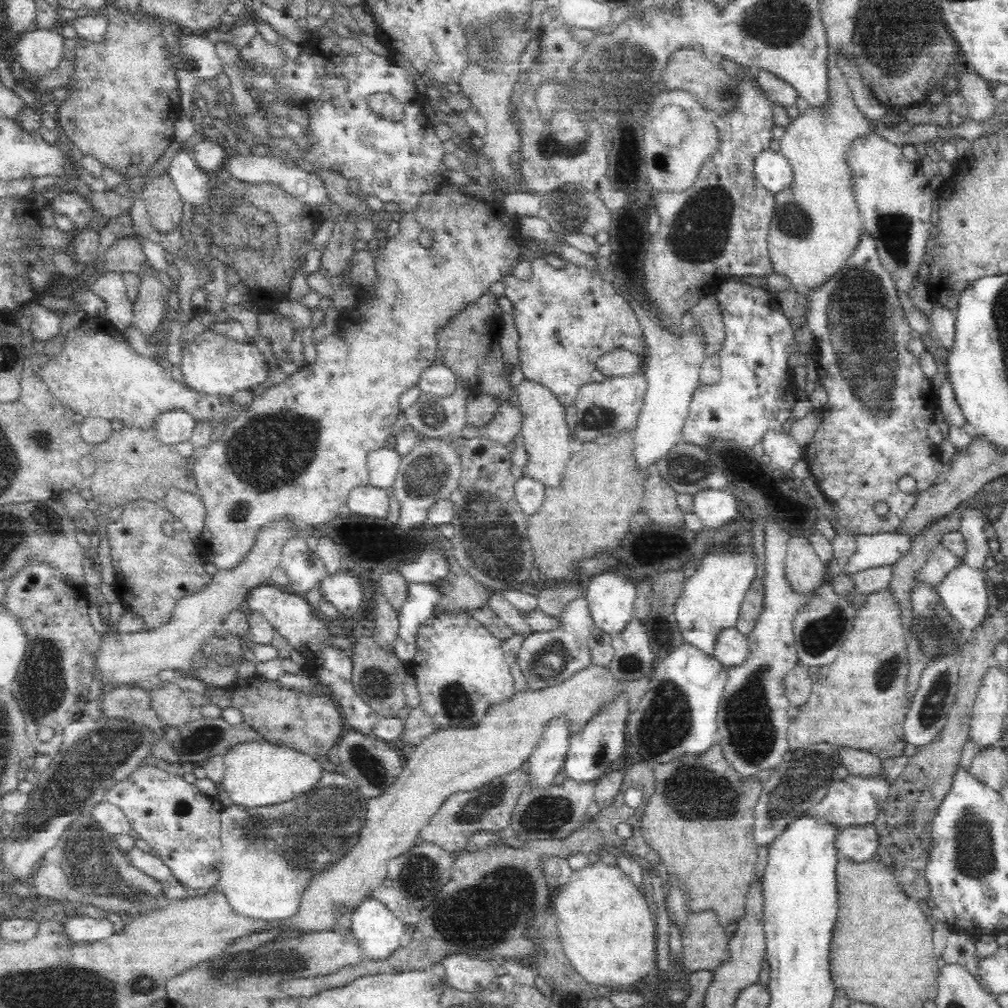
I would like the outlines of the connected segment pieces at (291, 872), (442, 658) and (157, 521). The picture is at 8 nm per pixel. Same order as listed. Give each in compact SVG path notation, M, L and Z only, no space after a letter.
M324 772L315 788L308 793L272 806L250 810L230 805L220 808L219 835L221 868L218 884L228 896L230 904L249 918L273 920L288 917L296 909L296 897L307 886L307 881L326 867L335 864L358 840L367 816L369 799L349 776Z
M445 606L442 612L432 612L414 632L415 654L410 660L411 671L417 678L419 705L434 717L437 727L464 726L476 722L484 716L486 706L492 702L504 700L514 690L514 676L510 672L510 659L505 653L501 640L476 620L468 608L450 608Z
M132 501L124 506L124 512L122 517L115 522L106 522L106 538L110 544L110 556L112 557L112 564L115 568L115 592L119 596L119 600L122 605L125 605L128 609L132 608L134 611L137 611L145 620L145 627L147 629L156 628L160 624L164 624L170 614L174 610L175 604L182 598L186 597L189 594L195 593L197 590L200 590L202 586L205 586L211 576L206 573L202 563L200 563L200 552L199 544L189 535L189 532L186 529L186 526L179 520L176 519L166 508L162 502L150 502L150 501Z

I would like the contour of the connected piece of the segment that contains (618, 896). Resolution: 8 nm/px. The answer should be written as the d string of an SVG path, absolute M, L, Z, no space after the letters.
M603 859L574 870L572 877L552 896L551 906L558 914L558 930L566 956L574 968L590 982L599 985L627 985L644 977L651 970L651 959L655 956L654 934L656 926L648 912L648 902L642 886L617 864L607 864Z

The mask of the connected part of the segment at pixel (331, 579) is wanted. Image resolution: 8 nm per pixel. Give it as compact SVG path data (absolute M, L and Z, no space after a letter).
M346 573L330 575L322 581L320 600L332 604L339 614L350 617L360 606L360 582Z

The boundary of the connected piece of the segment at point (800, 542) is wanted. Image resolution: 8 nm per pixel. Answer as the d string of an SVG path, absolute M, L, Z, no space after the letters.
M790 536L787 546L786 574L790 584L800 592L820 588L828 565L816 555L809 536Z

